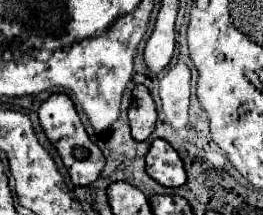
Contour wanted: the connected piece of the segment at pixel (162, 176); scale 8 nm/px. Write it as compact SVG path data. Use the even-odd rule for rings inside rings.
M154 140L146 154L148 174L162 186L182 186L186 170L176 150L166 140Z

